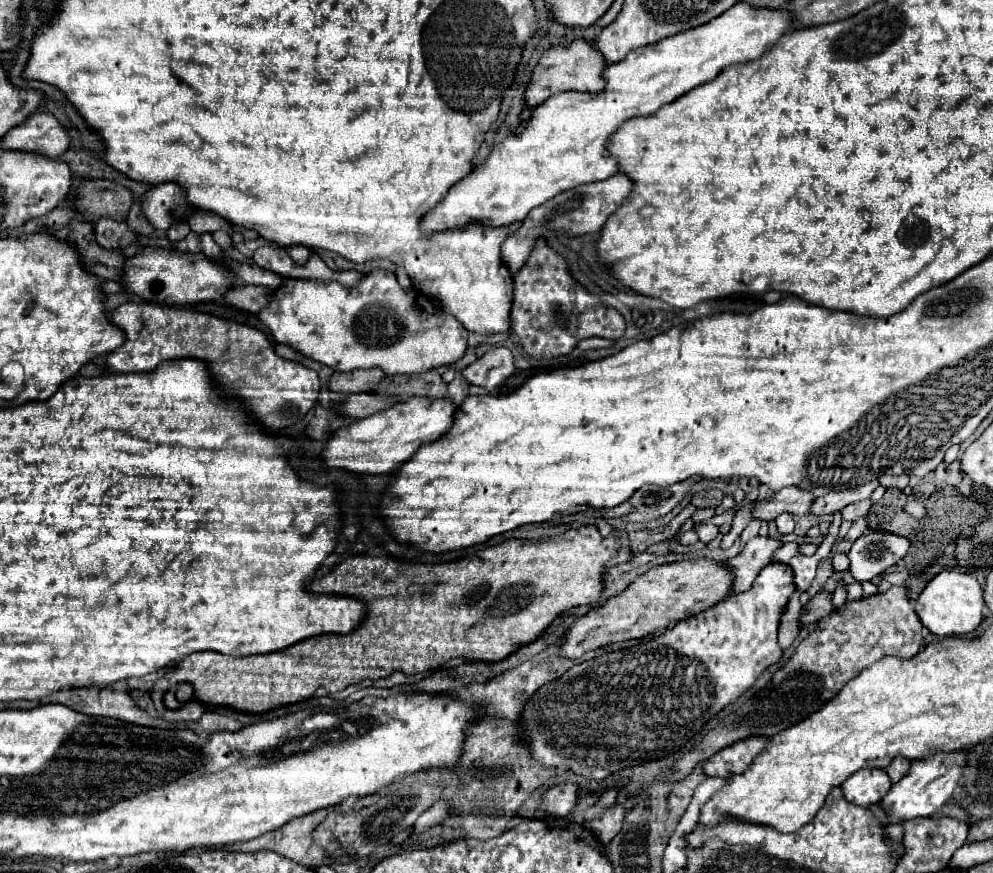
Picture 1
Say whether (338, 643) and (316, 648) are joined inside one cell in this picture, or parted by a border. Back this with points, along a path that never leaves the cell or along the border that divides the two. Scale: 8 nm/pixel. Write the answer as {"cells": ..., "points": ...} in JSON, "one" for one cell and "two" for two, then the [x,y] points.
{"cells":"one","points":[[327,642]]}

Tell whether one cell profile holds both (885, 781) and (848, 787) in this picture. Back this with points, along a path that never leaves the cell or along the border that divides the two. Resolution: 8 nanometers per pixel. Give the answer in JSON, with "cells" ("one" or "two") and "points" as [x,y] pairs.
{"cells":"one","points":[[868,783]]}

